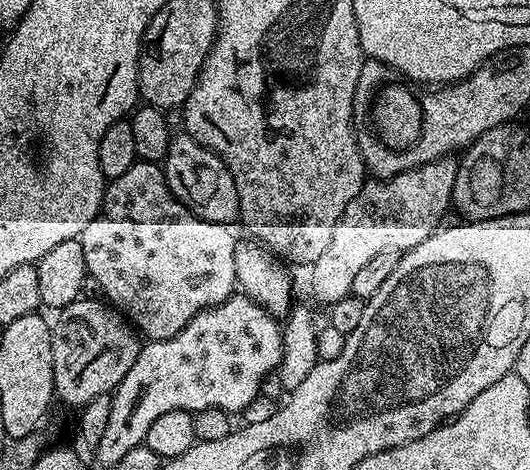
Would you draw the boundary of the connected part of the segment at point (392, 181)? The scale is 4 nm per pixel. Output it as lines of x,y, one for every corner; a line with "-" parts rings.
446,156
441,157
438,161
407,169
393,177
365,180
358,195
354,195
354,199
346,207
346,211
342,211
340,222
334,227
334,235
330,238
326,251
322,251
322,255
318,255
318,259
310,266
312,293
324,304
324,307
330,307
351,294
354,287
354,275
358,275
358,270
365,263
370,263
370,259
375,259
376,256
382,255
386,251
394,251
403,255
409,249
418,247
418,243
422,243
422,239
426,239
441,228
442,222
445,220
445,218
443,219
444,212
452,205
456,167
457,162
451,156

